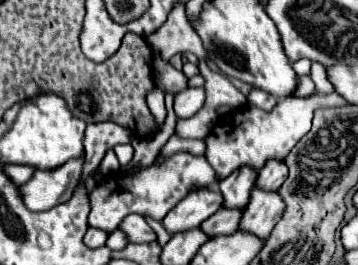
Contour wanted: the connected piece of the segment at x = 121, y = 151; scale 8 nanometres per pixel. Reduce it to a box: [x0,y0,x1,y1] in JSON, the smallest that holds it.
[115,143,133,167]

